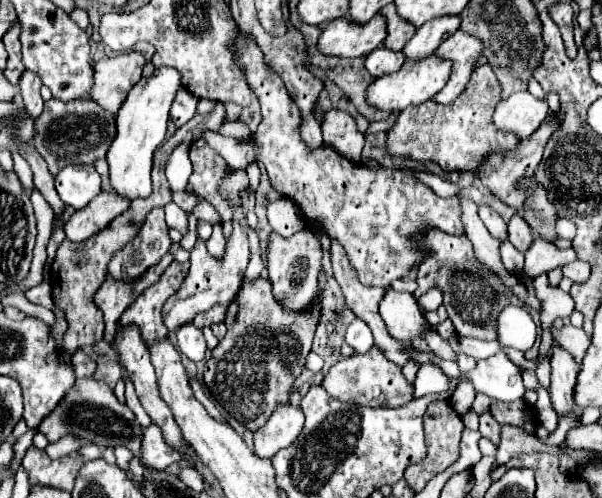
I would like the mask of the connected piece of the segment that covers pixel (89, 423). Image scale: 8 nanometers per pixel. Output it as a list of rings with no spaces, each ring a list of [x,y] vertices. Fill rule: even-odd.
[[[78,378],[74,388],[70,388],[66,394],[66,400],[62,400],[62,404],[58,404],[58,408],[54,408],[46,420],[42,420],[38,430],[48,438],[50,444],[62,436],[74,436],[82,442],[94,442],[100,446],[104,446],[104,440],[110,440],[110,446],[126,446],[134,456],[138,456],[142,442],[142,428],[136,422],[134,412],[126,404],[120,404],[112,388],[96,378]]]

